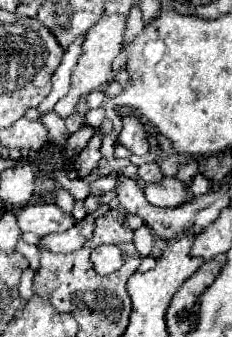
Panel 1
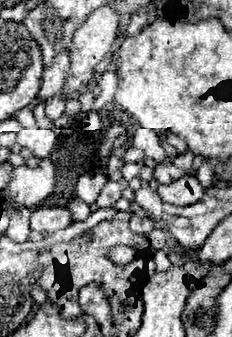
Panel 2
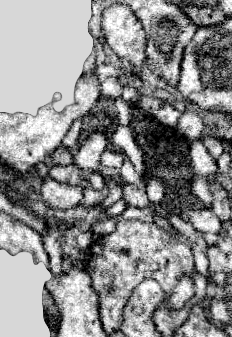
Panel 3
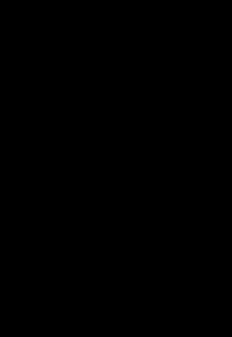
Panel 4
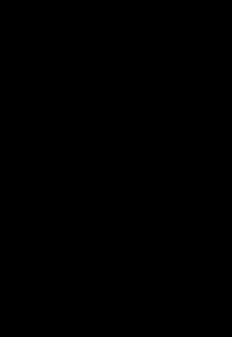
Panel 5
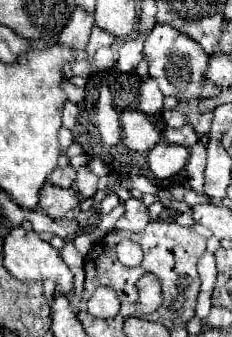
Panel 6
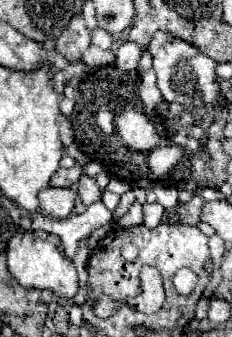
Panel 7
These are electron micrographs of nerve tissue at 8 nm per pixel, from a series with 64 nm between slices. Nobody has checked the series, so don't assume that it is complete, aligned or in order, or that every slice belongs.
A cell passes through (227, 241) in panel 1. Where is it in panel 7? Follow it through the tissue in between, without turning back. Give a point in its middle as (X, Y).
(33, 262)

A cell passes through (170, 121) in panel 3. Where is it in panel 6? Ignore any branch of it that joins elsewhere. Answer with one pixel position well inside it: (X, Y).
(184, 136)

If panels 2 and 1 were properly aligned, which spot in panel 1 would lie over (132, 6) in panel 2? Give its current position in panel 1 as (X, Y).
(145, 5)

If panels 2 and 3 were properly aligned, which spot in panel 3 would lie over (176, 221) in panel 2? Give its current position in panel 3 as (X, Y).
(68, 222)

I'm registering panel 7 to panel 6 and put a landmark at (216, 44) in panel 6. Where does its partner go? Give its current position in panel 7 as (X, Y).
(216, 44)

